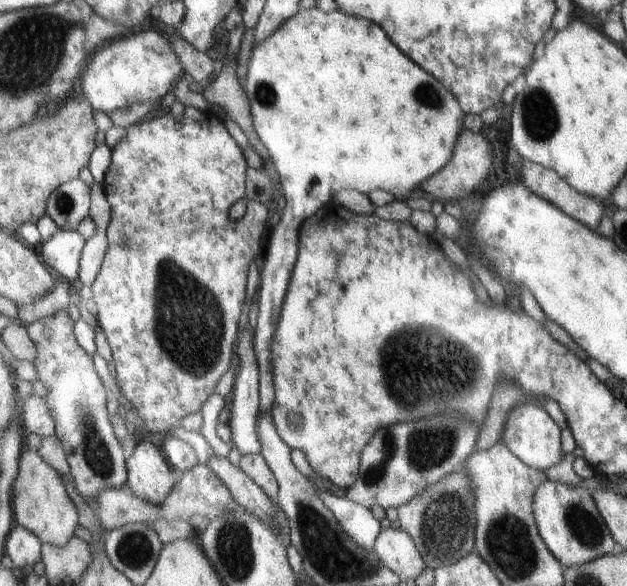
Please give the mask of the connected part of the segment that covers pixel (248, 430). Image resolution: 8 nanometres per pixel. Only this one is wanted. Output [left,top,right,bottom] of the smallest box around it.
[229,325,263,455]

